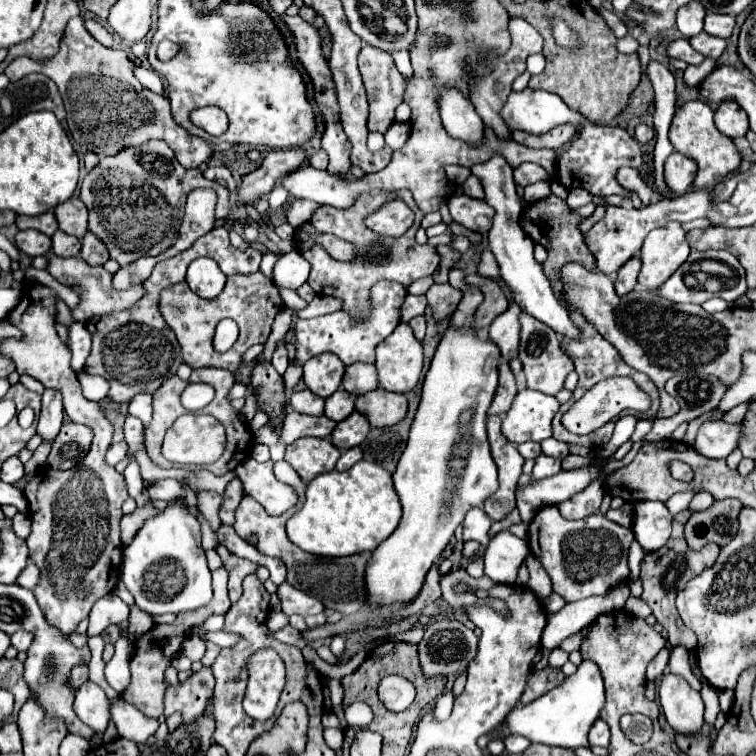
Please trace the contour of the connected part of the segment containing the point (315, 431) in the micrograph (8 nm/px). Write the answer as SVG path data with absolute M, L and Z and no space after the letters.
M289 410L285 420L283 420L279 438L285 444L291 444L291 442L295 442L297 438L303 438L303 436L327 438L327 436L331 436L335 426L337 426L337 422L329 420L327 416L305 416L305 414Z

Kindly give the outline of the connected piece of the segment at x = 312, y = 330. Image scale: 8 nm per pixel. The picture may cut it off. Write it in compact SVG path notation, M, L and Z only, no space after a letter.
M381 280L371 288L371 310L367 314L367 318L357 318L351 316L347 310L339 310L333 314L325 314L325 316L317 316L311 320L297 320L295 322L295 360L293 364L303 366L309 358L323 354L323 352L333 352L341 358L341 362L345 366L353 364L353 362L375 363L375 346L385 340L395 326L401 322L401 304L403 298L407 296L407 290L403 286L399 286L397 282L391 280Z

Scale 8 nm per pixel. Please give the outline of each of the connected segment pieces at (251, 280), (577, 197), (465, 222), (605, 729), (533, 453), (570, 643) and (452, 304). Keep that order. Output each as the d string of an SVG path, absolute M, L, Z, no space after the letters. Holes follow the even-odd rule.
M261 272L247 274L247 276L243 274L227 276L227 284L223 292L211 300L205 300L193 294L185 280L161 290L161 298L159 298L159 312L163 314L167 326L175 332L181 344L183 360L191 364L191 368L215 366L215 368L227 368L231 372L235 372L241 366L241 354L249 346L267 340L273 318L281 308L283 308L283 300L279 296L279 290L275 288L273 280L263 276ZM221 318L233 318L239 324L239 338L231 346L231 350L227 350L225 354L219 354L213 348L215 326Z
M575 188L569 192L565 202L567 202L567 206L585 206L585 204L593 202L593 196L587 194L587 190L583 190L583 188Z
M465 194L449 198L449 210L457 224L479 234L489 232L495 214L495 210L491 210L491 206L485 200L475 200Z
M597 718L589 730L589 744L591 746L609 746L609 726L605 720Z
M523 442L523 444L517 444L517 450L523 458L537 458L541 456L541 444L539 442Z
M583 628L583 630L579 630L577 634L573 634L573 636L565 638L565 640L563 640L563 644L561 644L561 648L563 648L565 652L579 650L579 648L581 648L581 642L585 640L585 636L587 636L587 628Z
M433 284L427 292L427 300L433 310L435 322L441 322L443 318L451 316L457 304L461 302L461 298L463 298L463 292L453 288L451 284Z

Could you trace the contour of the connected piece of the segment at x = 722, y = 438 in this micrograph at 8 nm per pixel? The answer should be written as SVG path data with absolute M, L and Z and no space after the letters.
M707 420L701 424L693 448L707 458L727 458L737 448L739 436L739 426L725 424L723 420Z

